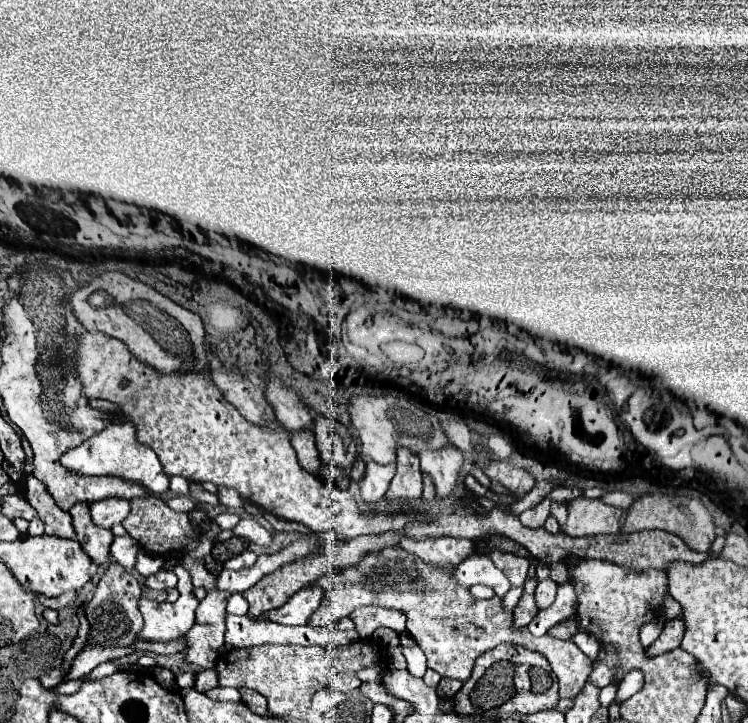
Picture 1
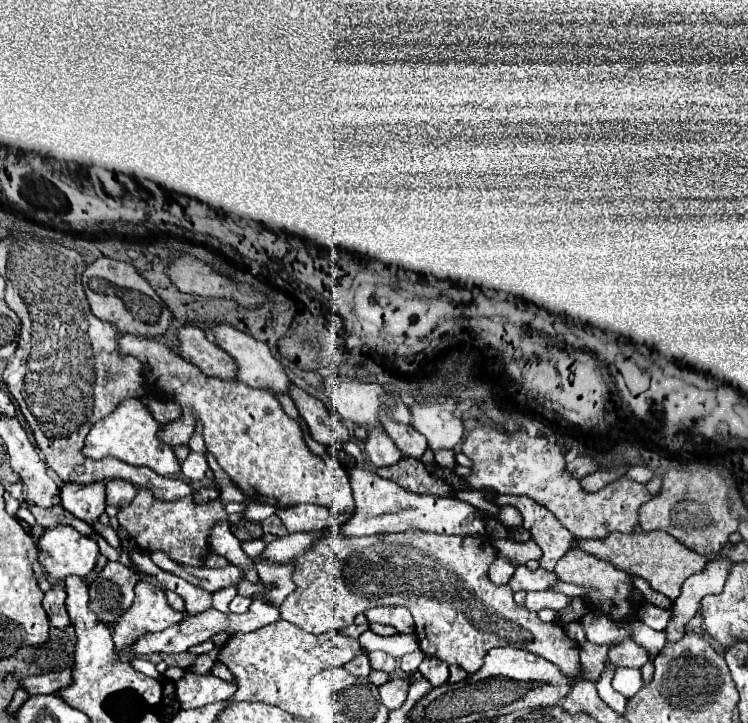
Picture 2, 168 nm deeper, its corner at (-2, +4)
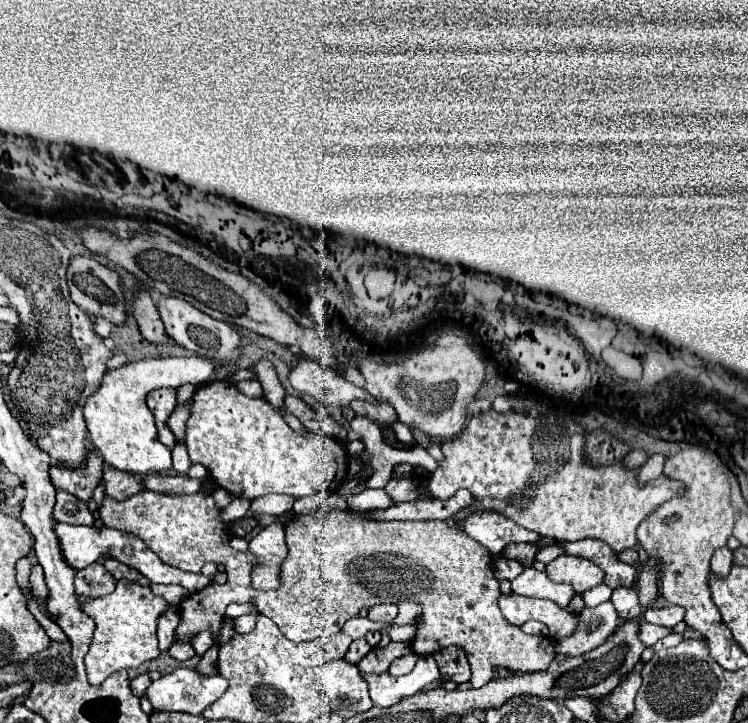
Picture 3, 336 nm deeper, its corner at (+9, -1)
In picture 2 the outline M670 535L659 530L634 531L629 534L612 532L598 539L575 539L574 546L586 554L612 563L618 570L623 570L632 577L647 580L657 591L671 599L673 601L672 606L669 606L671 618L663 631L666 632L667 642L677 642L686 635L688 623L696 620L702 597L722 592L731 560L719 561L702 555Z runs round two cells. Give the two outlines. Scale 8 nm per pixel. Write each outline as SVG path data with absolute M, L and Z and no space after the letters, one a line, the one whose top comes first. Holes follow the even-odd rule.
M663 531L633 532L629 534L621 532L608 533L606 537L598 539L575 539L575 547L599 558L608 561L618 570L623 570L632 577L640 577L647 580L661 594L674 601L679 596L679 589L688 577L699 574L700 571L711 565L712 557L702 555L692 548L685 546L680 540L666 534Z
M713 559L704 571L693 574L681 584L679 596L674 599L670 607L671 618L666 625L667 642L677 642L686 635L686 626L697 618L698 609L701 607L702 597L718 595L724 588L728 577L731 560Z

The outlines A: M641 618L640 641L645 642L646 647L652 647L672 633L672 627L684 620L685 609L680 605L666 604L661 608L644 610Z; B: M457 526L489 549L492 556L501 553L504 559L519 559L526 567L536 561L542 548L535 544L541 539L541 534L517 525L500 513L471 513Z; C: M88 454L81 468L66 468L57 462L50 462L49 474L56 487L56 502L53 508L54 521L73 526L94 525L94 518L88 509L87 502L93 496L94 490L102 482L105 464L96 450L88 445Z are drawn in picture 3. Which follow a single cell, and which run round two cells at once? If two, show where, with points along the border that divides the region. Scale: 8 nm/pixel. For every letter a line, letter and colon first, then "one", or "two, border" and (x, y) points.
A: two, border (642, 620), (657, 624), (671, 628)
B: two, border (534, 544), (510, 543), (500, 552)
C: two, border (56, 488), (65, 488), (86, 502)

